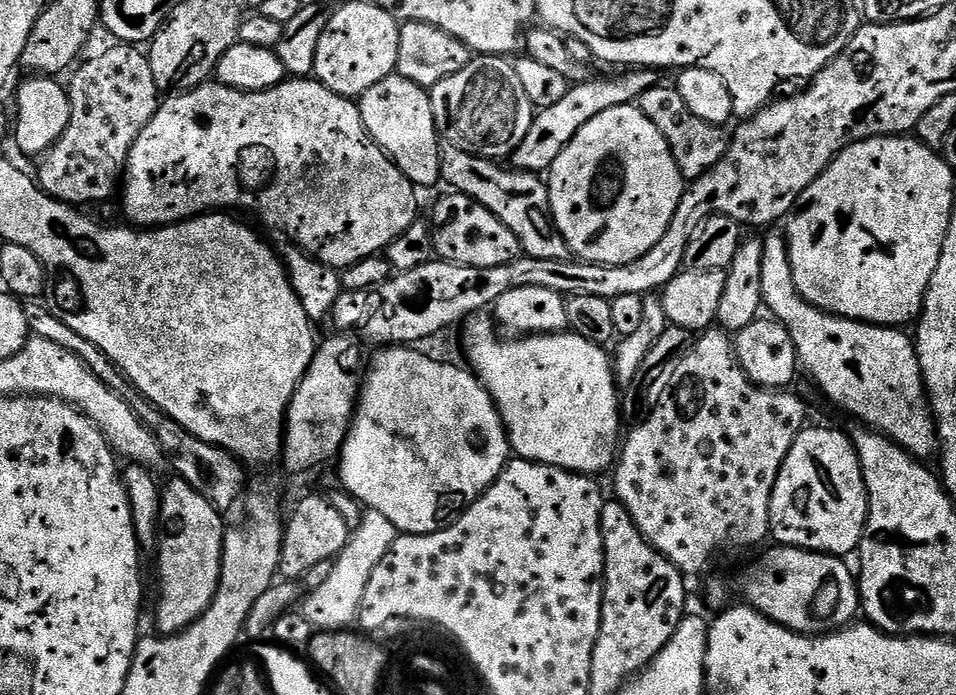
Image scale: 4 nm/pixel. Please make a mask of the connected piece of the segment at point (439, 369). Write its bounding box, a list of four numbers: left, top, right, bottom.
[338,346,513,536]

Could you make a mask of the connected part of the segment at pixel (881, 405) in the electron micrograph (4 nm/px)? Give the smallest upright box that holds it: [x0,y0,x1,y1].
[762,231,938,462]

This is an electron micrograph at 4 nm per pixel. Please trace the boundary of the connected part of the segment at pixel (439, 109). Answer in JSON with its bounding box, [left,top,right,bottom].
[430,55,534,161]

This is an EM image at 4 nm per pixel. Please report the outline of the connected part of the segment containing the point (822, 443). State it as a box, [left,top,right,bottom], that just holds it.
[768,427,868,558]

